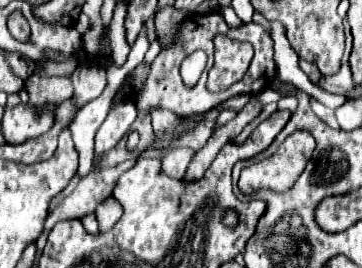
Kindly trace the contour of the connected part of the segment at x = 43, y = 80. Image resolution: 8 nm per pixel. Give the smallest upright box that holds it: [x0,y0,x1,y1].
[26,74,73,106]

